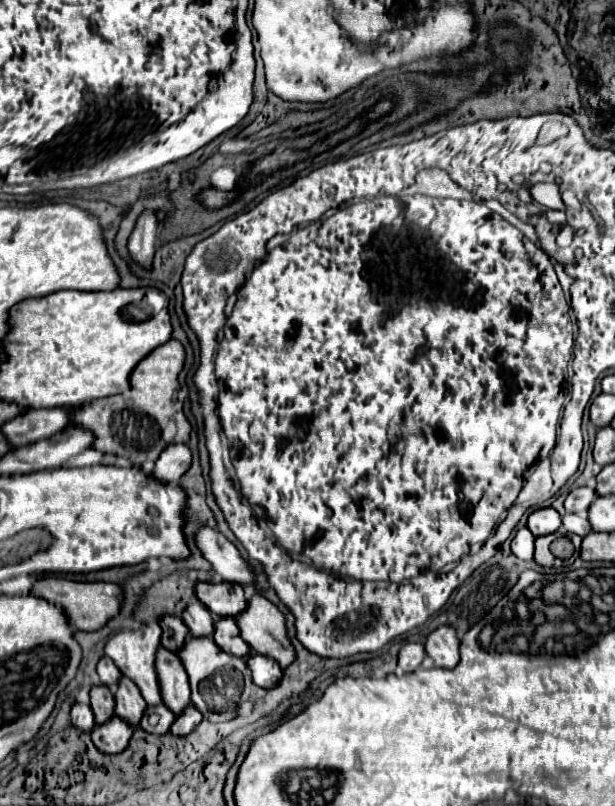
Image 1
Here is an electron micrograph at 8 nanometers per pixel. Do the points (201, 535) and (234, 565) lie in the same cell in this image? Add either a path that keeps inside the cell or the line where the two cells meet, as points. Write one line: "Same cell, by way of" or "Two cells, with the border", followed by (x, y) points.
Same cell, by way of (228, 565)

